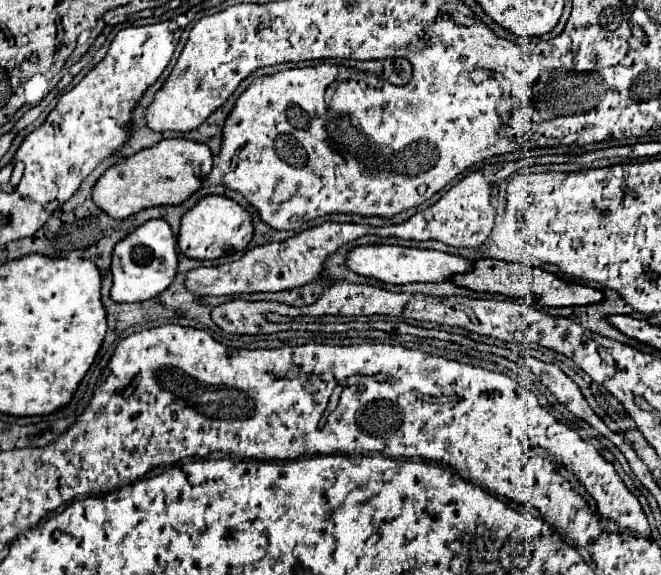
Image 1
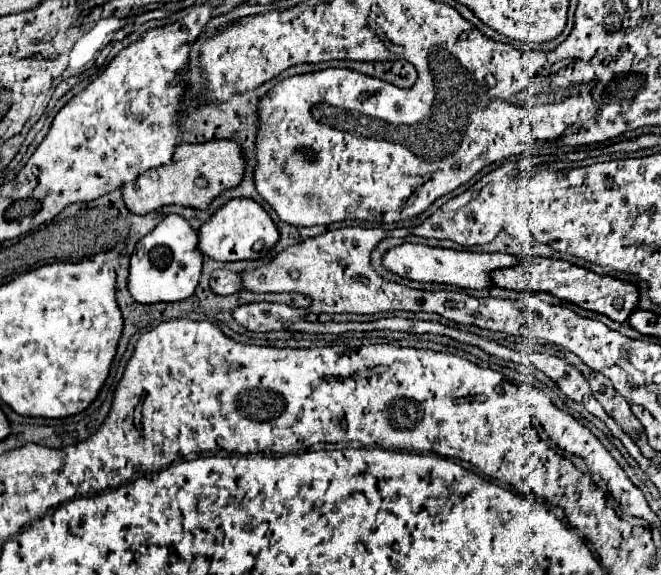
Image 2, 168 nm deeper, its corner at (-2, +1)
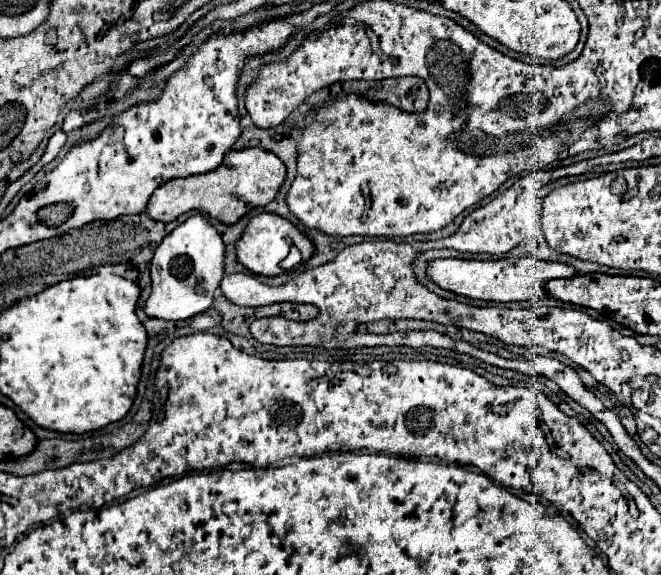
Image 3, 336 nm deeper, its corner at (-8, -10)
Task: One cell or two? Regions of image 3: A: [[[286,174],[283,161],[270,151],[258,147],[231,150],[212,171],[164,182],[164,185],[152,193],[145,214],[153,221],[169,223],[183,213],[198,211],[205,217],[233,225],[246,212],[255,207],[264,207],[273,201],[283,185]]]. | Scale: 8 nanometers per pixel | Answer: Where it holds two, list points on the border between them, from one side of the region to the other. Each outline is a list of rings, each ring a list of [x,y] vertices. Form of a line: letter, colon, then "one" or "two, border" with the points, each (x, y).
A: one

